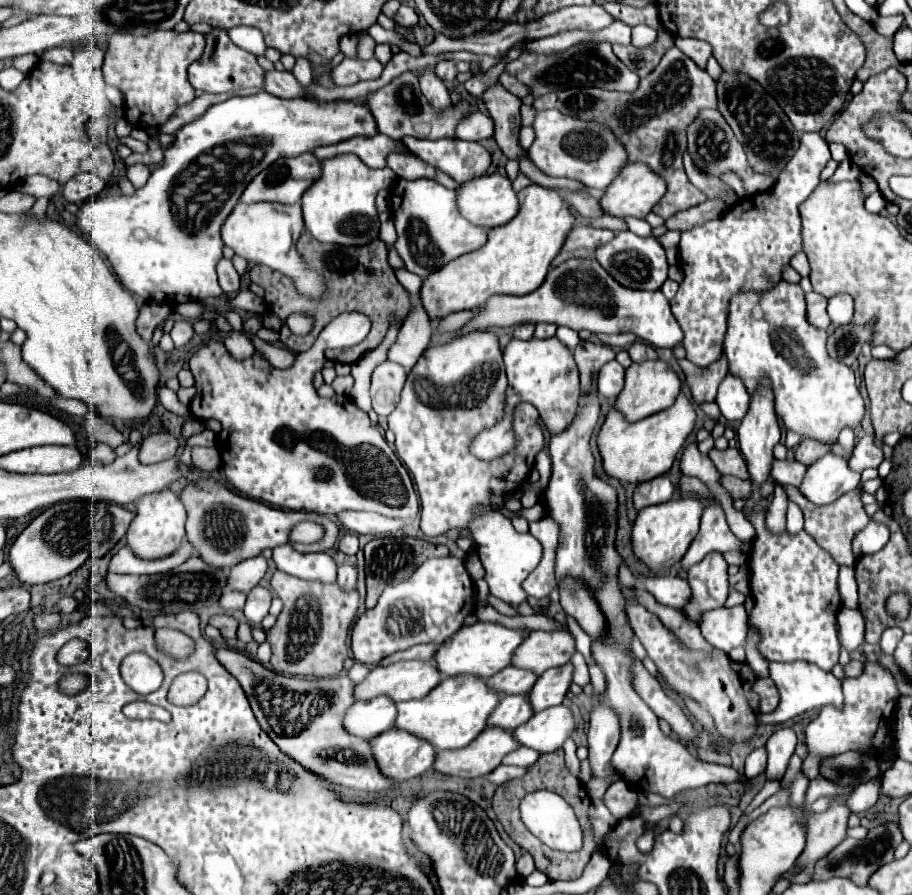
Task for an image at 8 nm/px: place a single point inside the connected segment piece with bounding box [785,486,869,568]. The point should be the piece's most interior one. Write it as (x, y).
(833, 525)

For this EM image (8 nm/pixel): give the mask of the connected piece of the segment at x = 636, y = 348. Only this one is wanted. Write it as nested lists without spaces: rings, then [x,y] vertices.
[[[641,340],[633,342],[627,352],[629,352],[629,356],[631,356],[633,362],[643,362],[643,360],[655,360],[655,358],[657,358],[653,346],[649,346],[649,344],[641,342]]]

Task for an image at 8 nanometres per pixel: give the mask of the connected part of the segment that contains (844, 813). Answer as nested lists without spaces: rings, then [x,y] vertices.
[[[839,800],[831,804],[829,812],[815,814],[809,818],[809,838],[803,854],[795,862],[797,868],[807,868],[811,864],[817,864],[817,860],[825,858],[837,844],[845,840],[845,830],[847,830],[847,818],[849,818],[849,808]]]

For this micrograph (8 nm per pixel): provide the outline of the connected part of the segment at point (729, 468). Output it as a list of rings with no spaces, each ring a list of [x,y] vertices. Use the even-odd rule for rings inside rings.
[[[713,448],[713,450],[709,452],[709,458],[711,458],[713,464],[717,466],[719,474],[723,474],[723,476],[725,476],[725,474],[737,476],[737,478],[741,478],[741,480],[747,480],[747,478],[749,478],[747,468],[745,468],[745,460],[743,460],[743,456],[741,456],[739,450],[727,448],[727,450],[719,452],[719,450]]]

